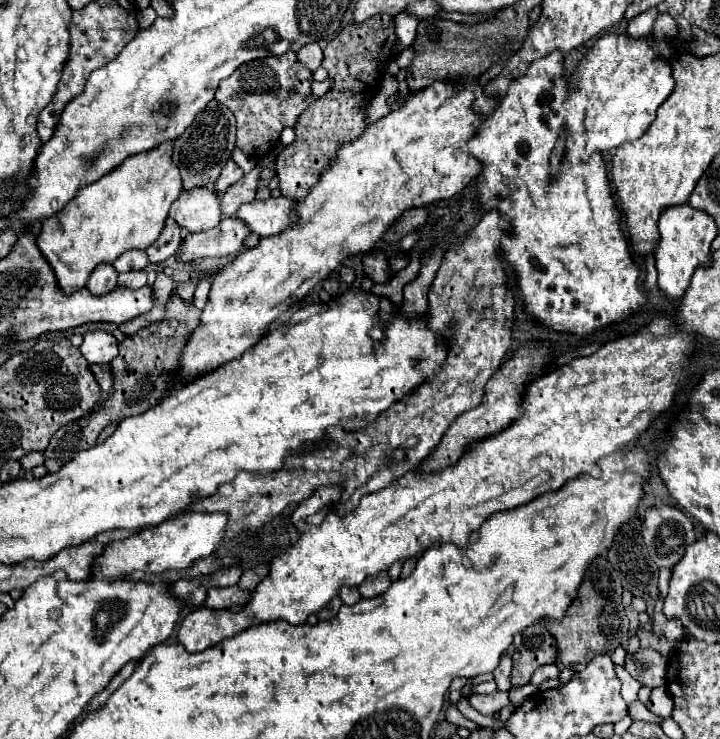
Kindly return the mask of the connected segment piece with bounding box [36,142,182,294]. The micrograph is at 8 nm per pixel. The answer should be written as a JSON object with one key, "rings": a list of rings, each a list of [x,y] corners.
{"rings":[[[164,142],[162,146],[156,146],[156,150],[130,156],[98,182],[80,188],[76,198],[72,198],[72,202],[68,202],[68,206],[64,206],[60,214],[54,214],[52,218],[46,218],[42,222],[42,230],[36,240],[36,246],[52,266],[62,292],[72,294],[74,290],[82,290],[96,266],[112,264],[120,254],[128,250],[146,250],[160,236],[168,218],[168,210],[180,194],[182,180],[176,164],[172,162],[172,142]]]}

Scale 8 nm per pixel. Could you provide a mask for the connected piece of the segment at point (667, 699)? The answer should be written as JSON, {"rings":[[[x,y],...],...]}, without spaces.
{"rings":[[[654,688],[650,700],[646,702],[646,708],[648,708],[652,714],[660,716],[660,718],[672,716],[672,706],[674,706],[674,704],[672,704],[672,696],[670,696],[670,692],[668,692],[666,688]]]}

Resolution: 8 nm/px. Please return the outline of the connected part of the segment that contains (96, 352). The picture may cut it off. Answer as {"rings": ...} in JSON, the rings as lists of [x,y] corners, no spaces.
{"rings":[[[90,330],[84,334],[80,352],[90,364],[108,364],[118,354],[118,342],[110,332]]]}

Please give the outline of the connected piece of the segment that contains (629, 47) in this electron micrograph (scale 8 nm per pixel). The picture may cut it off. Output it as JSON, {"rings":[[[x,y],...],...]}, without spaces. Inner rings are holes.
{"rings":[[[610,32],[596,40],[584,60],[572,74],[574,82],[588,88],[590,104],[586,108],[584,126],[590,134],[586,152],[608,152],[622,142],[640,138],[656,118],[658,106],[672,94],[672,68],[664,56],[656,54],[650,36],[630,38],[628,34]]]}

